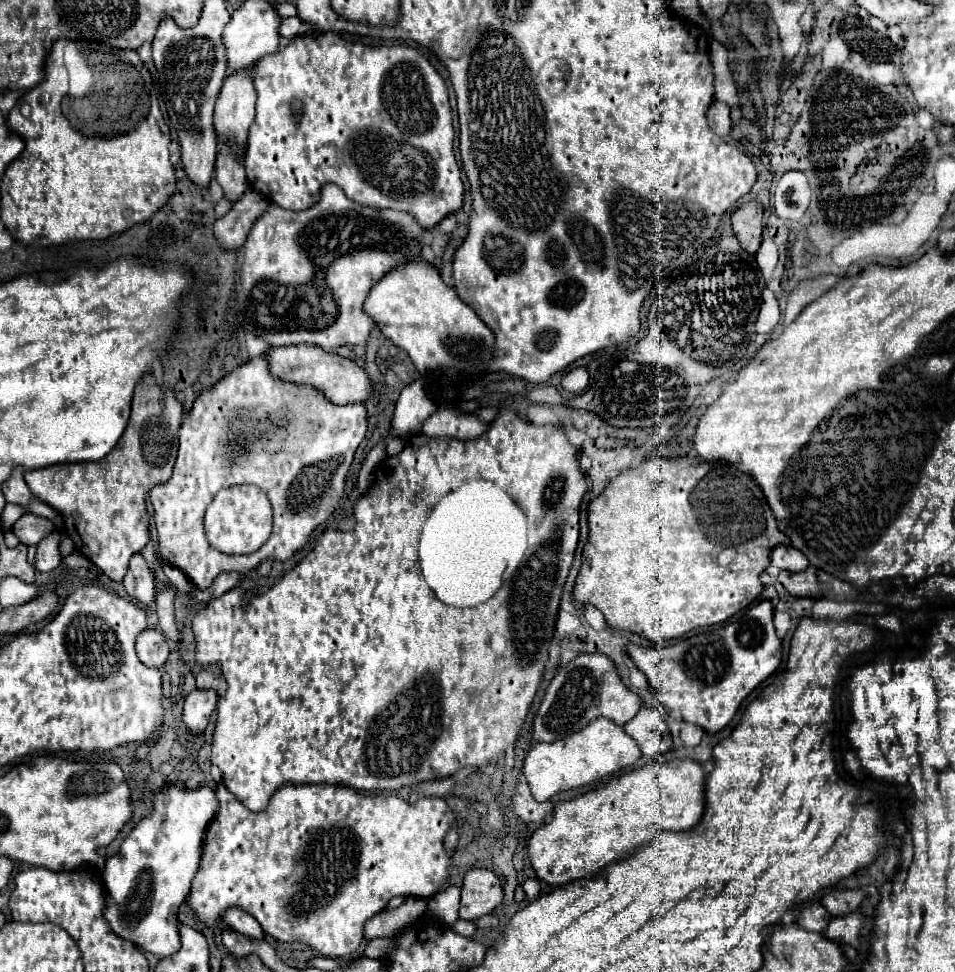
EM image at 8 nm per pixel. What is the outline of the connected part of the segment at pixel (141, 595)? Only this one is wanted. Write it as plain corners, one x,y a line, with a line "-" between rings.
136,553
130,559
128,571
124,575
124,587
126,587
128,595
136,597
140,603
144,603
144,605
154,603
154,595
156,595
154,577
152,577
152,573
150,573
150,569
140,553

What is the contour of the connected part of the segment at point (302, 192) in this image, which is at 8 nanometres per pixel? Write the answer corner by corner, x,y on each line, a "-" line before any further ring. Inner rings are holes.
324,31
318,37
294,37
282,51
264,55
256,61
256,119
250,125
248,133
248,149
244,153
244,165
246,165
246,177
248,183
258,189
262,195
266,195
276,205
290,209
290,211
302,211
306,207
312,207
312,203
318,201
320,187
324,183
336,183
344,189
346,197
366,203
370,207
378,209
396,209
396,211
410,211
422,227
432,229
438,221
442,221
446,215
458,211
464,201
464,183
462,183
462,171
454,155
454,127
452,127
452,109
448,101
448,87
442,79
442,75
436,71
436,67
418,51
408,45
384,45
384,47
366,47
364,43
346,41
336,31
-
296,101
302,103
302,111
296,111

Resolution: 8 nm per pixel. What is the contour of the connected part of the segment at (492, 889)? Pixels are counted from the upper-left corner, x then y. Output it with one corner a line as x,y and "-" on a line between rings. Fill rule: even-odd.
474,867
464,875
462,901
460,901
460,919
476,921
492,913
504,899
504,889
498,879
488,869

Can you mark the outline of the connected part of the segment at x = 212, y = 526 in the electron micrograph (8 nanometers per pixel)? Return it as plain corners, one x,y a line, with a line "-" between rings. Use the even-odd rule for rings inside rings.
234,485
222,489
206,511
206,535
212,547
222,553
253,553
270,537
272,507
268,497
254,485

